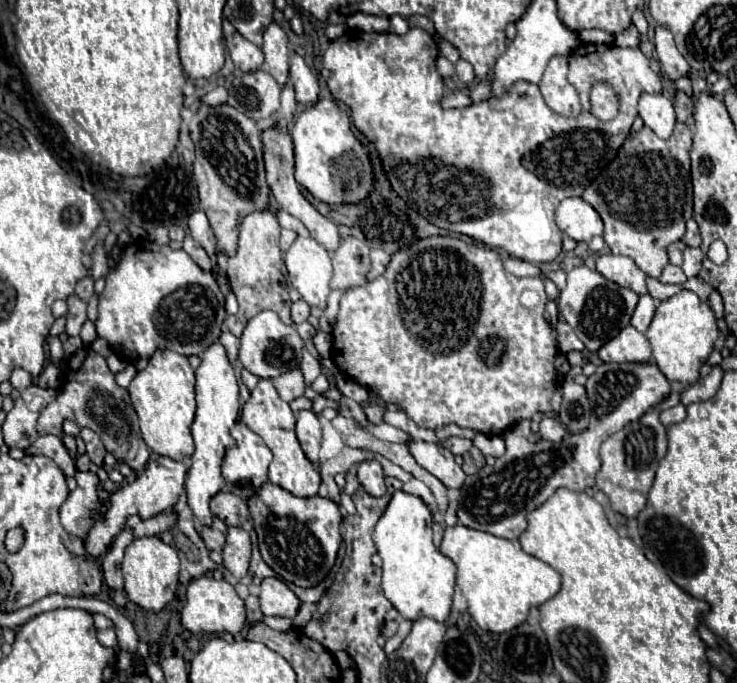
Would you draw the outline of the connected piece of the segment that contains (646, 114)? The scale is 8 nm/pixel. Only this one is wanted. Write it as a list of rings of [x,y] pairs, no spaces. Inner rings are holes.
[[[641,94],[639,116],[659,138],[669,138],[675,128],[675,108],[663,94]]]

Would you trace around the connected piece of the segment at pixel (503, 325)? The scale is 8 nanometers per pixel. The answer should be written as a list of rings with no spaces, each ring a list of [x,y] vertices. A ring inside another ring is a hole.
[[[431,236],[415,242],[413,246],[407,246],[393,254],[387,270],[383,276],[371,280],[365,286],[351,288],[341,298],[341,308],[337,314],[337,324],[333,328],[333,352],[331,358],[337,364],[337,368],[349,376],[351,380],[357,380],[361,386],[373,386],[377,390],[377,396],[381,396],[389,404],[399,404],[405,414],[421,428],[443,428],[449,424],[457,424],[459,428],[473,428],[481,434],[499,434],[505,428],[509,428],[513,422],[531,418],[535,412],[547,410],[549,400],[555,390],[555,378],[557,371],[553,362],[559,353],[557,342],[553,338],[553,328],[545,320],[545,304],[547,294],[543,288],[541,278],[517,278],[513,274],[507,274],[501,264],[501,256],[491,248],[481,248],[475,244],[465,244],[457,236]]]

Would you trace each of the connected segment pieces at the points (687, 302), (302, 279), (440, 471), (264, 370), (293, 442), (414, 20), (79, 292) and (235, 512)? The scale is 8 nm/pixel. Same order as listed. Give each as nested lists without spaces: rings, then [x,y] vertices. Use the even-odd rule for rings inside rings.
[[[681,290],[679,294],[663,300],[657,306],[657,314],[647,330],[647,340],[653,348],[653,360],[659,370],[665,374],[669,382],[679,384],[693,384],[699,378],[699,368],[707,362],[709,354],[713,352],[715,340],[719,336],[719,328],[715,322],[713,310],[697,298],[697,294],[689,290]]]
[[[297,238],[285,252],[289,282],[309,306],[325,310],[331,292],[331,258],[327,250],[313,238]]]
[[[413,440],[409,444],[411,454],[415,460],[431,472],[435,478],[439,478],[447,488],[461,488],[465,482],[465,472],[463,468],[455,462],[453,454],[437,444],[429,444],[423,440]]]
[[[263,310],[257,316],[253,316],[243,330],[239,360],[249,372],[253,372],[259,378],[275,378],[275,376],[281,376],[289,370],[299,368],[303,346],[305,346],[305,342],[297,334],[295,326],[281,322],[275,312]]]
[[[259,380],[251,398],[243,406],[241,422],[247,424],[255,434],[263,438],[263,442],[273,452],[273,462],[269,466],[269,480],[295,496],[315,496],[321,486],[321,474],[309,462],[305,452],[301,450],[297,436],[295,436],[295,416],[285,400],[279,398],[277,390],[273,388],[271,380]]]
[[[411,16],[407,22],[409,22],[411,28],[423,28],[431,36],[435,36],[435,26],[433,26],[433,22],[429,18],[425,18],[425,16]]]
[[[85,276],[81,282],[77,282],[75,296],[81,298],[81,300],[85,300],[85,302],[93,296],[93,278],[91,276]]]
[[[219,492],[211,500],[211,512],[219,516],[227,526],[247,526],[251,522],[247,502],[229,492]]]

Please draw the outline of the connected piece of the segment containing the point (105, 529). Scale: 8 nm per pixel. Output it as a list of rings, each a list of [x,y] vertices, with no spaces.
[[[159,456],[157,460],[151,460],[145,468],[145,472],[129,486],[125,488],[119,488],[117,492],[111,494],[111,508],[107,510],[107,516],[101,518],[97,516],[95,520],[95,526],[91,528],[87,540],[85,540],[85,546],[87,546],[87,552],[97,558],[101,556],[107,546],[111,544],[113,536],[117,536],[125,524],[125,520],[131,516],[131,514],[139,514],[141,518],[151,518],[159,512],[165,512],[167,508],[175,506],[177,504],[177,498],[181,496],[183,492],[183,482],[185,482],[185,476],[187,476],[187,466],[183,462],[177,462],[177,460],[171,460],[171,458],[165,458],[165,456]]]

